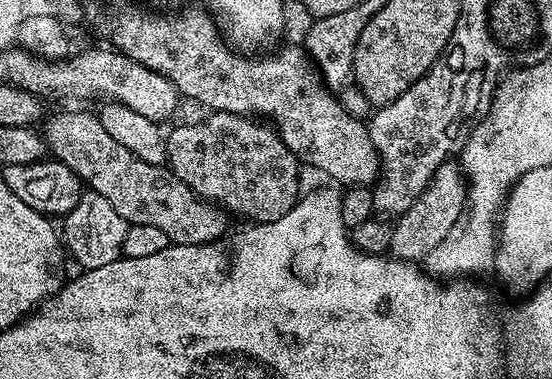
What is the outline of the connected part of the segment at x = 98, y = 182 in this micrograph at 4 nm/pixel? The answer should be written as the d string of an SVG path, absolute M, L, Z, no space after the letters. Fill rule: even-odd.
M95 112L56 113L51 117L52 114L42 125L42 136L48 144L48 153L55 160L70 167L70 171L74 171L91 192L102 195L102 199L106 199L113 205L114 211L118 211L118 215L122 215L122 219L126 219L129 225L159 227L168 237L169 242L174 245L211 245L223 238L220 236L227 231L228 221L230 222L229 214L225 210L219 205L205 201L167 168L146 163L138 159L138 155L130 155L130 151L126 151L126 147L122 147L118 139L113 139L106 131L106 127L102 127L99 116Z

